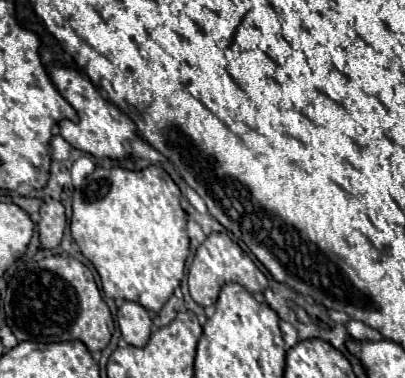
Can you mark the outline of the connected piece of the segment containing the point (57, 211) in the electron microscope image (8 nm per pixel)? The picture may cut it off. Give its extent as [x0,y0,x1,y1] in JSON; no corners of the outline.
[38,198,66,250]

